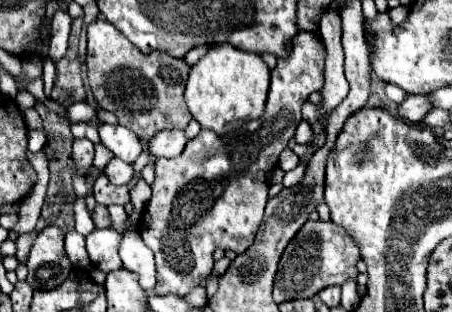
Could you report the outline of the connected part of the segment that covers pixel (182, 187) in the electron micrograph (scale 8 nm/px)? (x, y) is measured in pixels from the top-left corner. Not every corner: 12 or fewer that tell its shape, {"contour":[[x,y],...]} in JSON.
{"contour":[[300,32],[266,110],[200,130],[156,160],[140,236],[154,292],[188,294],[216,248],[244,252],[268,172],[324,84],[326,48]]}

